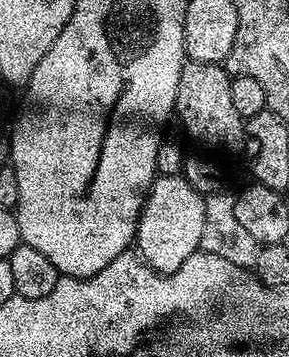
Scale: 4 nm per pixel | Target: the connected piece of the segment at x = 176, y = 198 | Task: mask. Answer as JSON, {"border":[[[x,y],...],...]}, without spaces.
{"border":[[[184,174],[158,175],[141,206],[137,222],[135,247],[145,264],[159,275],[175,273],[200,248],[204,216],[205,196],[187,182]]]}

